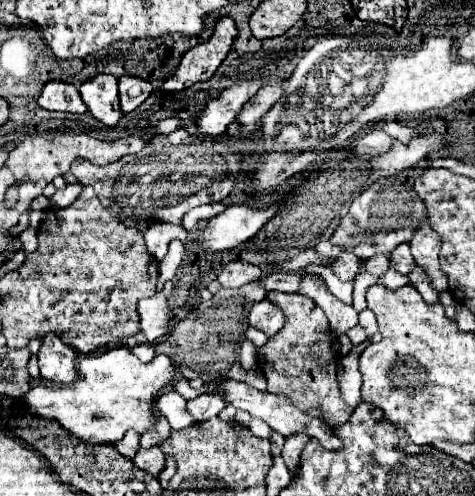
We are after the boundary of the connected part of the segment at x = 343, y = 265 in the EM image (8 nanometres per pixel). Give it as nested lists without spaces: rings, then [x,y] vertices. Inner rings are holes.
[[[351,251],[343,253],[335,263],[333,263],[333,271],[337,273],[337,277],[341,277],[343,281],[353,281],[355,275],[361,271],[361,261],[357,255],[353,255]]]

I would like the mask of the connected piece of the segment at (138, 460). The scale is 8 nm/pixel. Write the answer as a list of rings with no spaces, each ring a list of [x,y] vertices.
[[[153,447],[153,449],[139,449],[139,453],[135,455],[135,465],[139,469],[147,471],[149,475],[153,475],[155,479],[159,479],[167,461],[165,461],[163,451],[159,447]]]

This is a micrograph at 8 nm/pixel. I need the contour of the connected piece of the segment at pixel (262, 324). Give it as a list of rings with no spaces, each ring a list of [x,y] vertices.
[[[265,299],[265,301],[259,301],[251,307],[247,321],[251,327],[255,327],[271,337],[285,325],[285,315],[275,303]]]

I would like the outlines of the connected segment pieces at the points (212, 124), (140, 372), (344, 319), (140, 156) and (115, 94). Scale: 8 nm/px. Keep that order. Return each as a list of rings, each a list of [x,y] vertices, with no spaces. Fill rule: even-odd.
[[[249,79],[241,81],[239,85],[233,85],[213,101],[205,105],[205,109],[197,117],[197,127],[207,137],[223,135],[227,125],[235,119],[235,115],[241,111],[241,107],[247,103],[249,97],[253,97],[259,87],[263,85],[261,79]]]
[[[117,347],[105,353],[87,355],[78,364],[79,377],[69,385],[35,385],[21,399],[27,409],[39,417],[55,419],[63,429],[87,443],[113,445],[123,439],[129,429],[141,431],[159,411],[157,397],[175,381],[175,365],[167,355],[157,355],[149,363],[141,363],[129,349]]]
[[[307,275],[301,283],[303,295],[309,295],[329,317],[329,327],[333,333],[345,333],[347,329],[359,323],[359,315],[351,305],[345,305],[337,297],[333,297],[325,285],[321,285],[317,275]]]
[[[177,129],[169,135],[155,135],[137,155],[127,155],[109,167],[93,167],[91,163],[77,161],[71,173],[79,183],[95,189],[103,207],[123,213],[125,223],[145,231],[151,221],[179,225],[183,213],[189,209],[223,201],[237,183],[241,161],[243,155],[235,141],[199,141],[191,139],[185,129]]]
[[[97,75],[85,81],[81,87],[81,97],[89,107],[91,115],[105,123],[107,127],[115,127],[121,113],[119,107],[119,91],[117,91],[117,77],[113,75]]]

